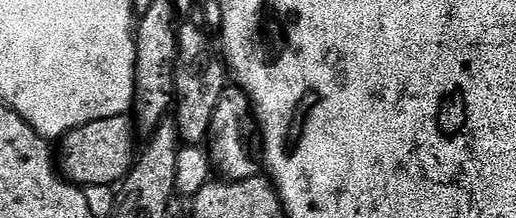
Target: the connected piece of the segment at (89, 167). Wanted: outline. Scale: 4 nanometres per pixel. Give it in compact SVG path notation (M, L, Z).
M128 116L99 119L83 127L73 129L60 138L59 169L66 181L78 186L110 185L116 186L124 181L135 160L135 125Z

